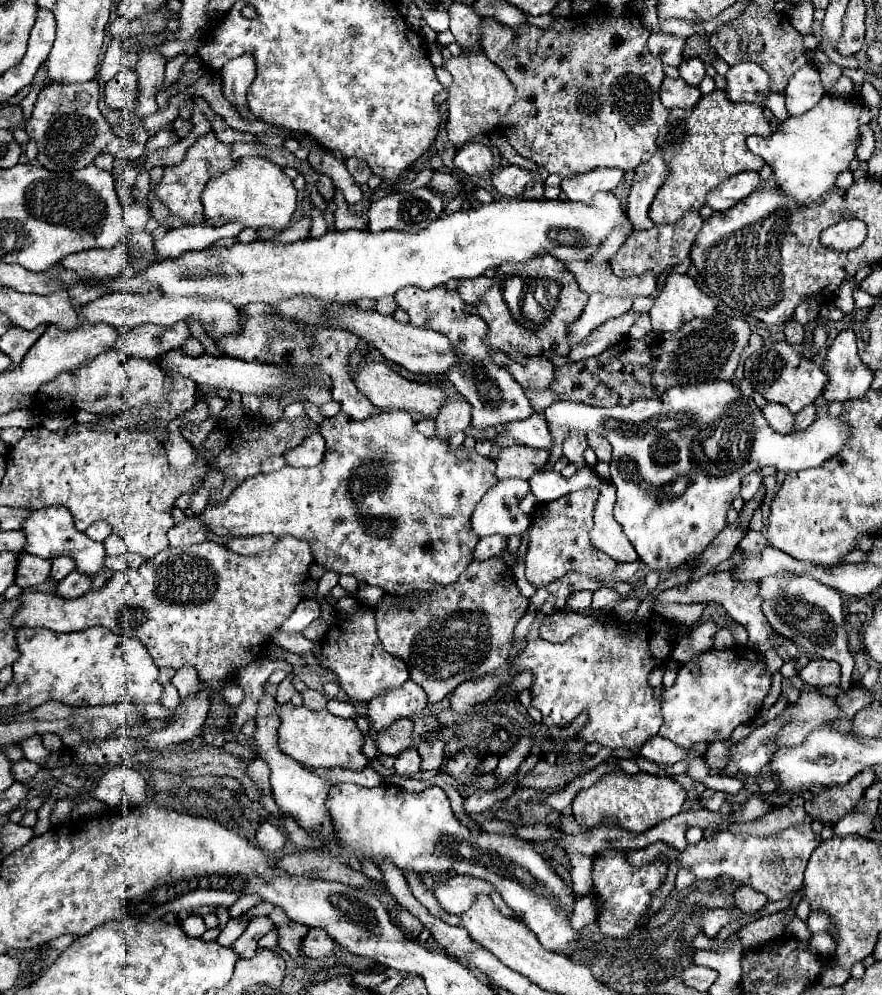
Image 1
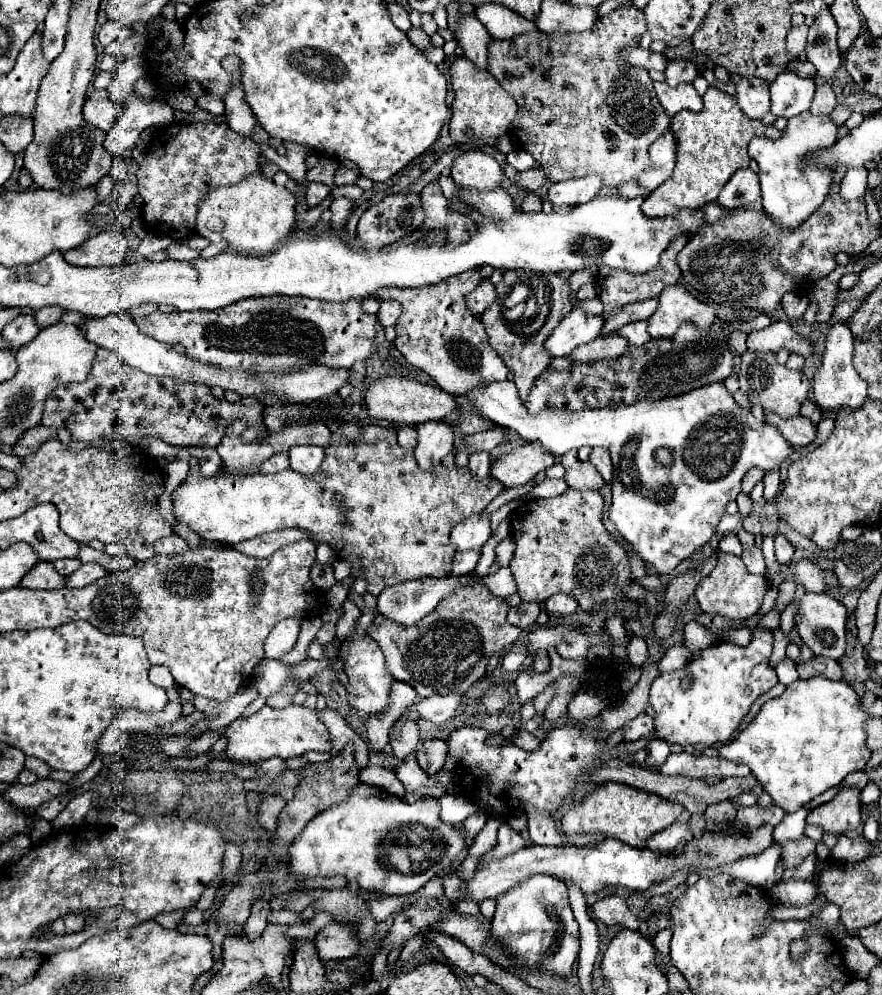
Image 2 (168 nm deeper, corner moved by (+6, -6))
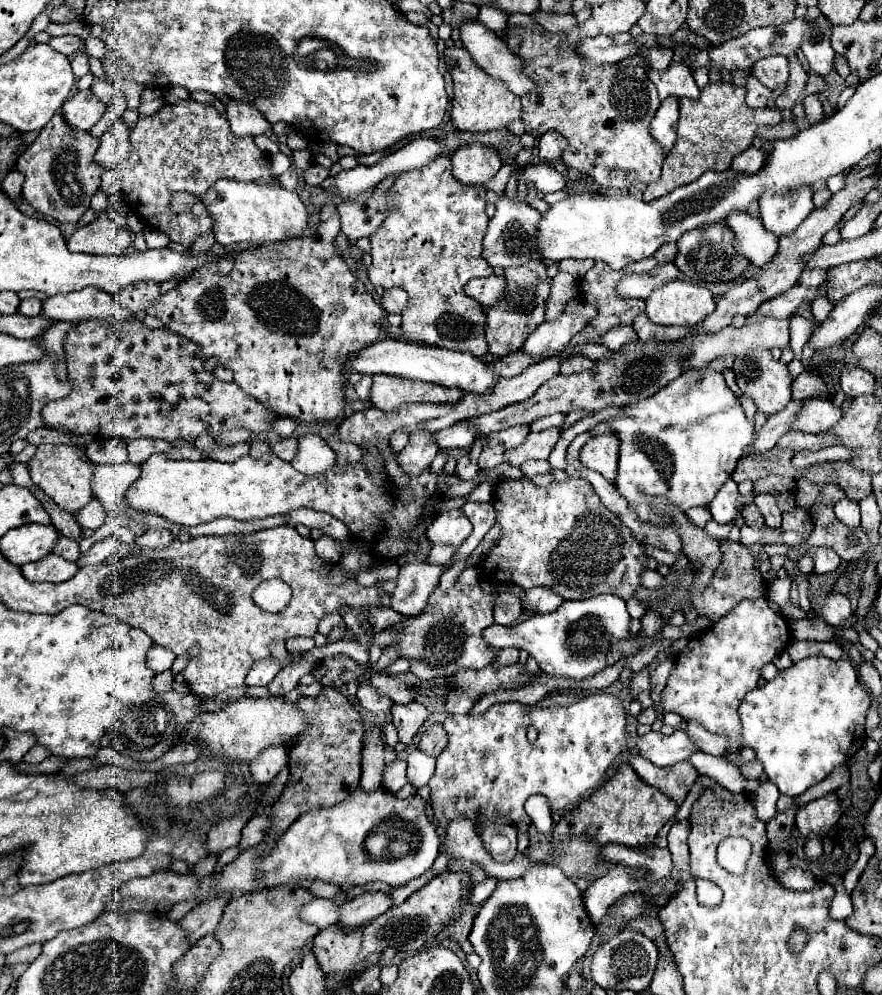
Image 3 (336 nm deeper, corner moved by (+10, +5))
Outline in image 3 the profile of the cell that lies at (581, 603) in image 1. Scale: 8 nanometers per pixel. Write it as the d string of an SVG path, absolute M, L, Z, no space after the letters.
M535 587L535 589L527 589L527 591L525 591L523 611L525 611L527 615L533 615L533 613L551 613L551 611L555 611L561 603L563 603L563 597L559 597L559 595L553 593L551 589Z

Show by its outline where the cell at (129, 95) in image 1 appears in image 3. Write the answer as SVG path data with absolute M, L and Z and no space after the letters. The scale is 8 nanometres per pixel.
M81 91L63 103L61 115L71 129L89 131L101 119L103 109L105 105L91 91Z

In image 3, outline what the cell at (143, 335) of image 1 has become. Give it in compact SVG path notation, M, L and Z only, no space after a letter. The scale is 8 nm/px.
M339 215L319 223L317 235L313 237L295 237L283 243L241 249L235 253L231 273L223 275L217 265L207 265L185 281L179 281L145 313L155 315L165 327L201 345L203 359L217 355L219 365L233 369L235 383L275 413L305 423L339 419L345 413L343 387L347 381L345 375L349 373L343 359L355 357L363 347L377 341L383 309L371 295L359 295L353 289L355 275L337 253L337 233Z

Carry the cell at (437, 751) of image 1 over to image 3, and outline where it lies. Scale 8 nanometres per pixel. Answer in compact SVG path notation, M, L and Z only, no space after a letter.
M435 723L435 725L425 727L421 741L419 741L419 749L431 757L437 757L445 747L447 747L447 733L443 725Z

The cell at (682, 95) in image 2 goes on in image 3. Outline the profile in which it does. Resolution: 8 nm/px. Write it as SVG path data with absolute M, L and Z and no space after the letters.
M671 63L665 71L651 69L649 79L655 83L661 99L667 99L669 95L699 99L699 87L691 75L691 69L683 63Z

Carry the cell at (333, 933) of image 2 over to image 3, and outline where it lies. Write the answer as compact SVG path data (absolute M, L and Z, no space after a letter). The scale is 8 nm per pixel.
M369 891L359 897L355 897L349 903L341 905L341 917L339 925L343 929L357 929L367 925L371 919L379 917L391 907L391 895L383 891Z

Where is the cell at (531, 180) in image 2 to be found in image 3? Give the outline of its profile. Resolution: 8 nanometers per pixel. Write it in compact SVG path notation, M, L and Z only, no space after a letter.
M547 131L541 135L541 149L539 159L541 161L557 161L561 159L561 153L567 149L567 139L559 131Z

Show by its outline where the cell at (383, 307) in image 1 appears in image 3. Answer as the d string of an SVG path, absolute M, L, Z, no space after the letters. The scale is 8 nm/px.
M393 287L393 289L387 289L383 295L381 295L381 305L387 313L401 313L407 305L407 291L401 289L401 287Z

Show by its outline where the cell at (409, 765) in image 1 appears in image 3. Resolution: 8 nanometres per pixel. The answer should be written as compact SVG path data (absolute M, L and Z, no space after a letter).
M413 749L407 755L407 779L415 789L427 785L433 773L435 773L435 757L429 757L419 749Z

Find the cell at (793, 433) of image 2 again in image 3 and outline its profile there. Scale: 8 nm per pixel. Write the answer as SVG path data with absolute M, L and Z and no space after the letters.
M811 399L803 407L803 413L799 413L791 429L803 433L821 433L831 429L841 417L843 417L841 407L837 407L831 399Z

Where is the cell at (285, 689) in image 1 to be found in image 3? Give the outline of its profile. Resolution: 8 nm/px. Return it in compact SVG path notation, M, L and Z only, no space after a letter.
M299 661L299 663L293 663L293 665L283 667L283 669L275 675L275 679L267 685L267 689L271 691L271 695L283 697L287 691L295 689L297 683L299 683L299 679L301 679L305 673L309 673L315 665L317 665L317 661L311 661L311 663Z

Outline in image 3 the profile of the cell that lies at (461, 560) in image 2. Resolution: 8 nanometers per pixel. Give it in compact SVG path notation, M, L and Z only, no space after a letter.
M435 545L435 547L431 547L431 551L429 551L427 563L431 563L431 565L445 565L445 563L453 557L453 553L455 553L455 549L447 549L447 547L443 547L443 545Z

